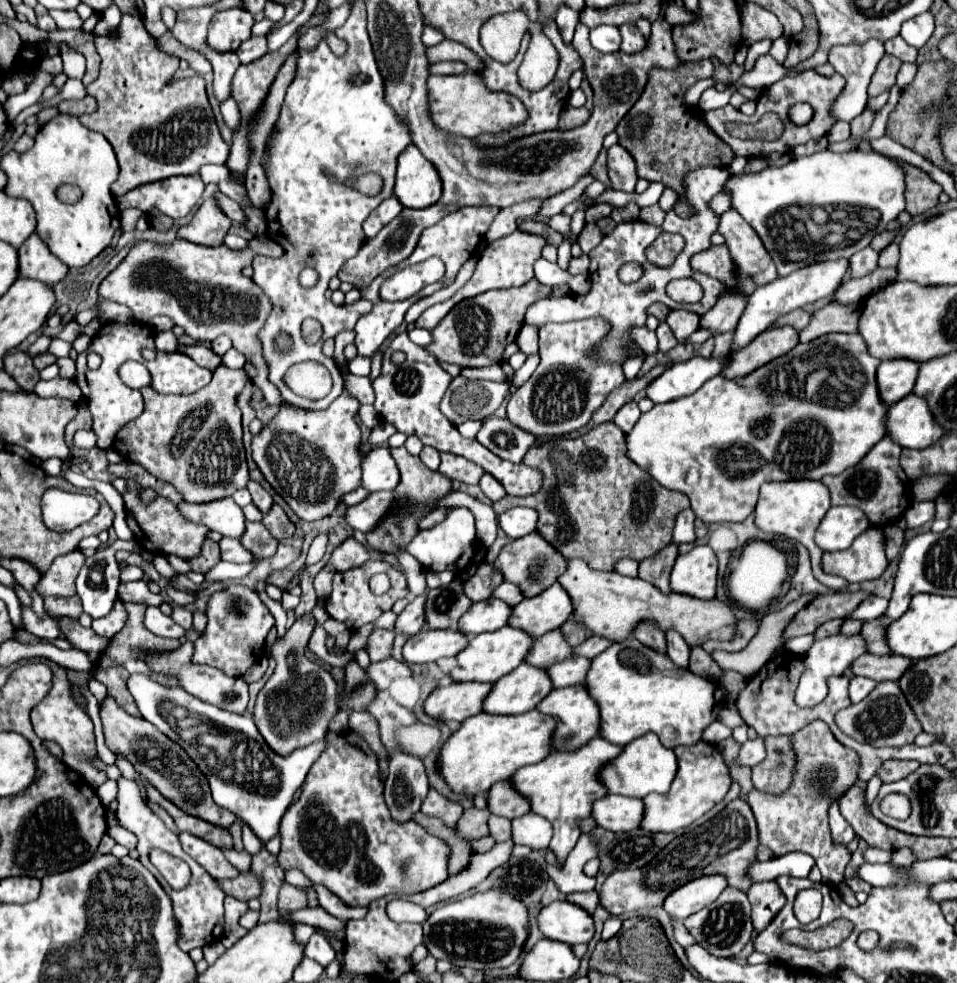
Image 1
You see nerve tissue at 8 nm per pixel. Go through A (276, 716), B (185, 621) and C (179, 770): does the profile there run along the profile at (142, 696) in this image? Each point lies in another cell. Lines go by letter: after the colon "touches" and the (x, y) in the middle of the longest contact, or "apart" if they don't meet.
A: touches (273, 750)
B: apart
C: touches (194, 762)

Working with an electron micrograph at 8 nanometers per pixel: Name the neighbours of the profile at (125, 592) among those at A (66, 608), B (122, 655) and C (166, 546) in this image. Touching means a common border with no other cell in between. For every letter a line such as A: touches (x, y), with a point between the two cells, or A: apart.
A: apart
B: touches (136, 602)
C: apart

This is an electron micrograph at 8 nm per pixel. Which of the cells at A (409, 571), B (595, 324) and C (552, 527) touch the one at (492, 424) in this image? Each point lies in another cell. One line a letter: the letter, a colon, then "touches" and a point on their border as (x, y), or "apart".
A: apart
B: touches (520, 427)
C: touches (527, 450)

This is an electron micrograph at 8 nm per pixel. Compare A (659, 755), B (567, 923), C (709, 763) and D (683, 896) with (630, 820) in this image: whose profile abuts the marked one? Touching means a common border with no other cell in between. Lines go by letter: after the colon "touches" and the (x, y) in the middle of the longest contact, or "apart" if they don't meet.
A: touches (623, 795)
B: apart
C: touches (644, 812)
D: apart

